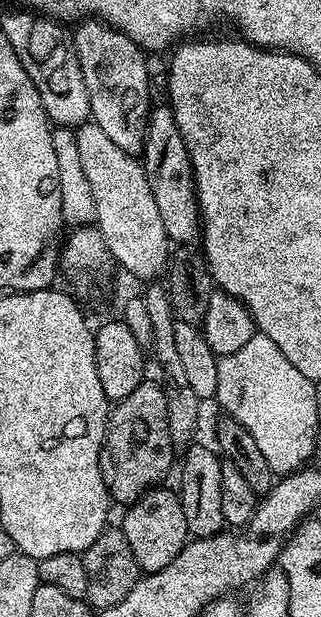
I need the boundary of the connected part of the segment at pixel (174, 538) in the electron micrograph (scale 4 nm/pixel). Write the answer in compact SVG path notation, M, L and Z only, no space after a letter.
M165 488L148 489L138 501L133 502L124 510L125 518L119 521L123 535L127 535L127 544L131 546L131 555L135 555L135 563L142 574L163 571L163 567L167 567L167 563L171 563L171 559L175 559L175 555L183 551L183 547L191 537L187 527L187 518L183 515L183 503L180 496L174 490L172 493L171 490Z

